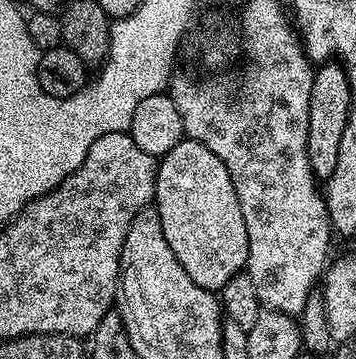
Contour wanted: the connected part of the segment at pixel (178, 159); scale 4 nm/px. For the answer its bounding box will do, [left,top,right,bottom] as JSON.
[153,137,249,292]

